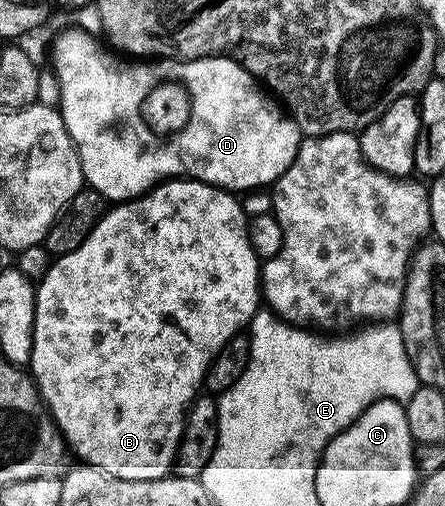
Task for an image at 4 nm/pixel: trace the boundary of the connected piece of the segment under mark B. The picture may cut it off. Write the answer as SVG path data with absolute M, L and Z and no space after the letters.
M166 179L160 182L152 191L146 192L140 197L134 197L133 200L124 203L114 204L106 212L105 216L102 217L100 223L86 235L85 242L79 248L56 258L36 286L37 302L35 303L35 319L33 320L33 350L31 351L29 365L31 366L31 376L37 386L37 392L41 394L41 399L45 403L45 408L49 410L49 415L52 417L53 422L61 430L61 436L64 437L65 444L71 450L72 456L74 453L75 456L81 457L77 459L80 459L84 464L94 465L111 475L115 475L119 479L127 479L128 481L160 481L162 477L170 476L177 459L177 444L181 441L181 430L185 423L187 410L194 404L195 398L202 388L205 373L209 370L209 364L213 362L215 355L219 355L219 351L232 337L238 336L244 330L241 329L244 325L246 328L252 322L259 306L262 304L263 290L259 284L261 270L262 266L259 264L259 258L255 255L255 251L249 242L247 214L242 209L240 200L232 192L216 185L206 185L203 181L192 179Z

